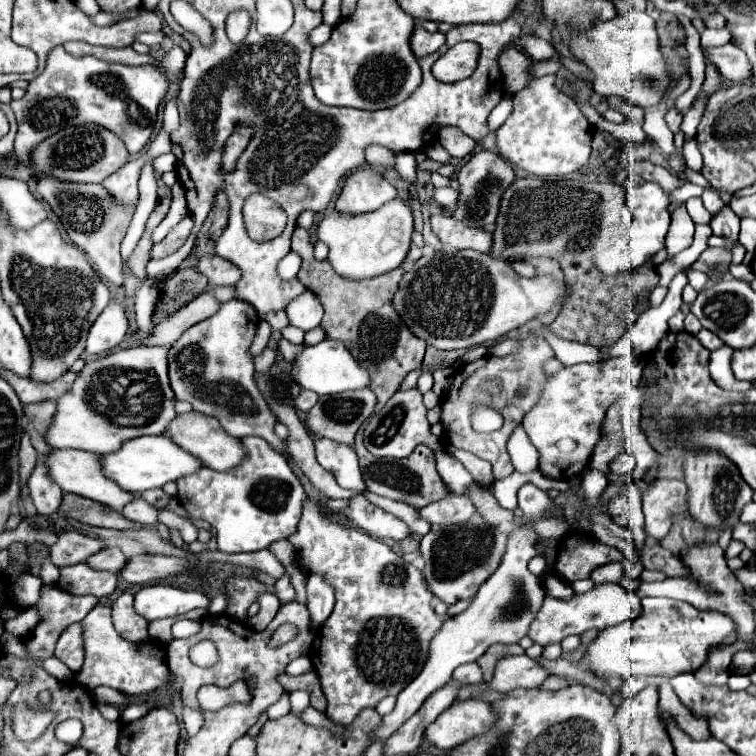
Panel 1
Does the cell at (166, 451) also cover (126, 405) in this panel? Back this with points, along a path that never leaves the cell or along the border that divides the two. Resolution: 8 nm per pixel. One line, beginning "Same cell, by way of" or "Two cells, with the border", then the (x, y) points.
Two cells, with the border (101, 456), (117, 451), (117, 448), (120, 448), (124, 441), (141, 436), (165, 434)

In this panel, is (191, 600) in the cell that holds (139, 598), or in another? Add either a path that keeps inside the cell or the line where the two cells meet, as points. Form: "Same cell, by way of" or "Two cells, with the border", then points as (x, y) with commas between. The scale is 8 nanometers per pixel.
Same cell, by way of (165, 605)

